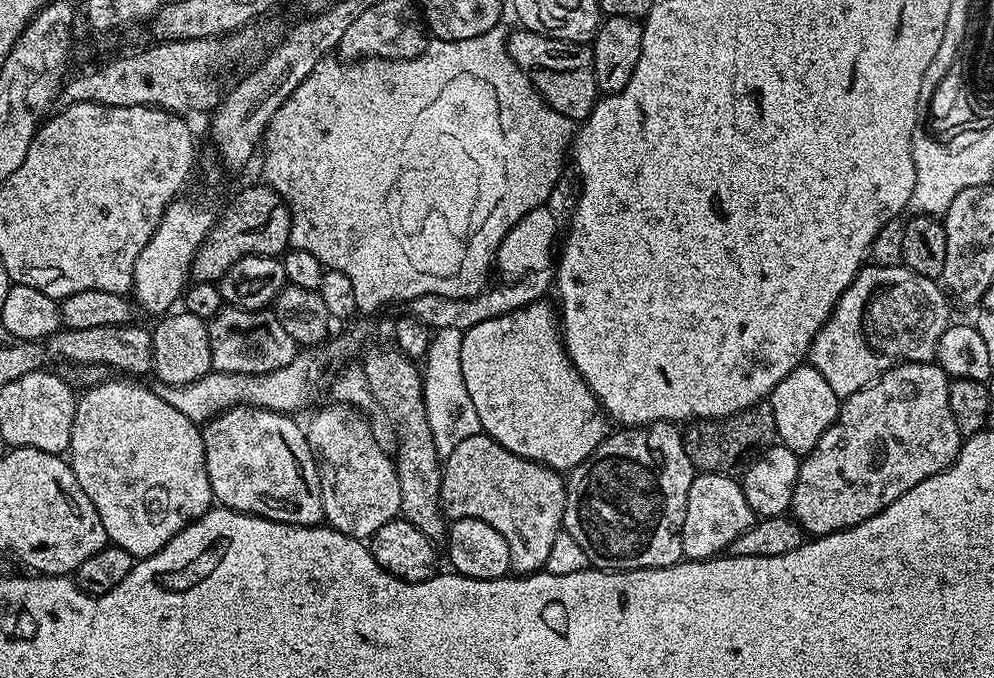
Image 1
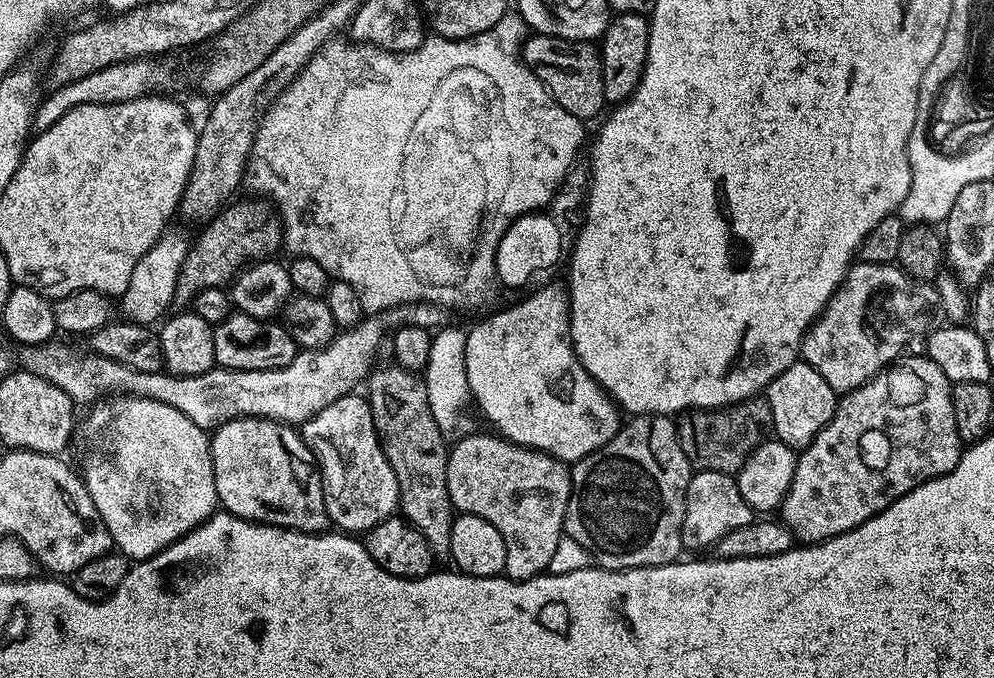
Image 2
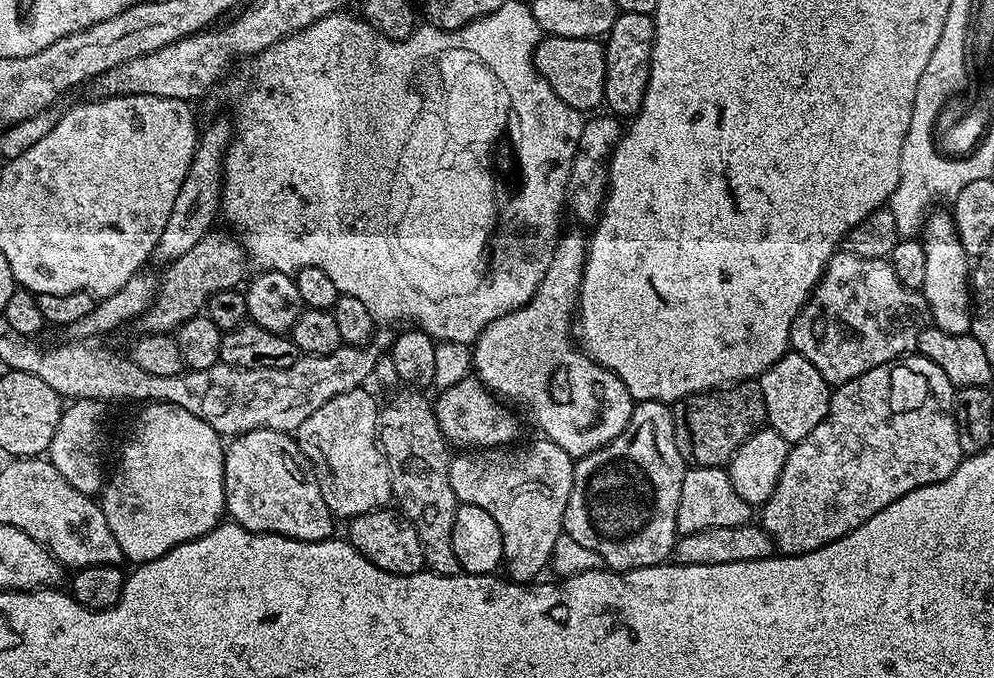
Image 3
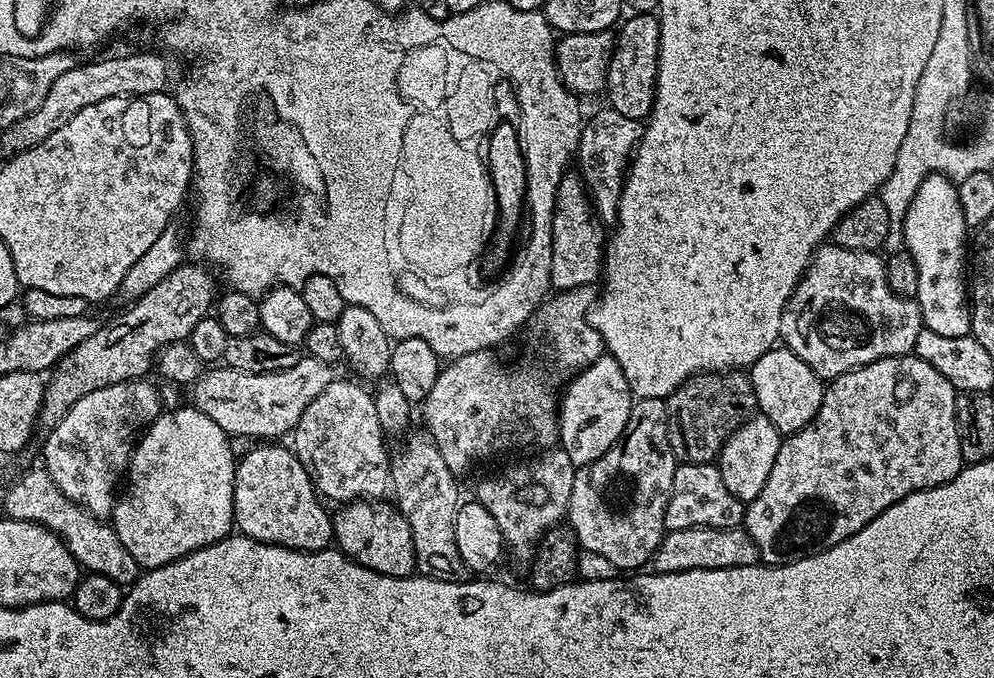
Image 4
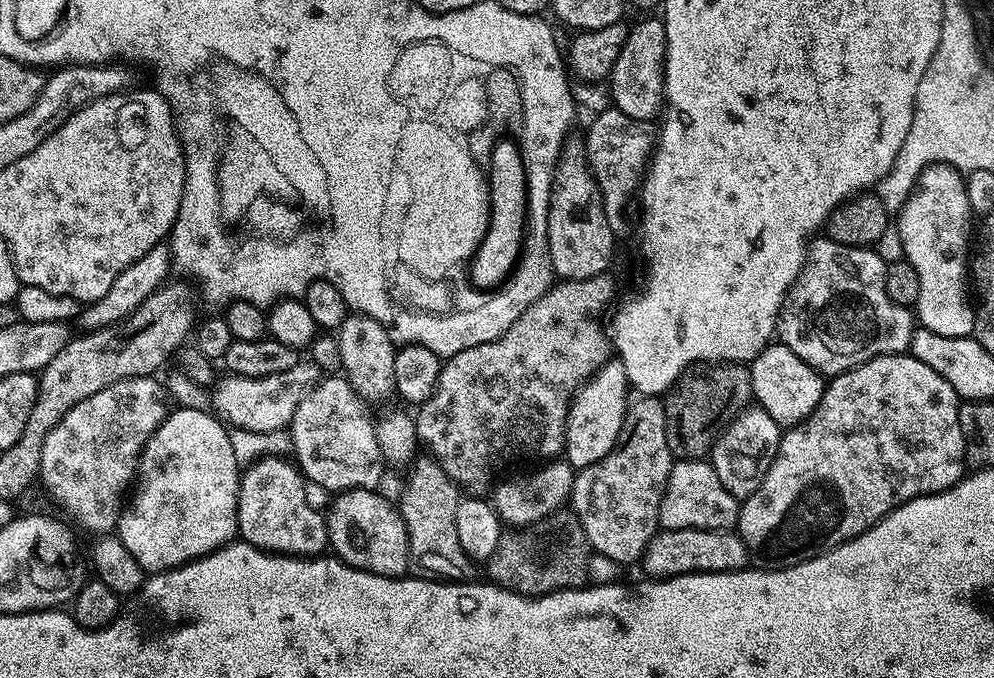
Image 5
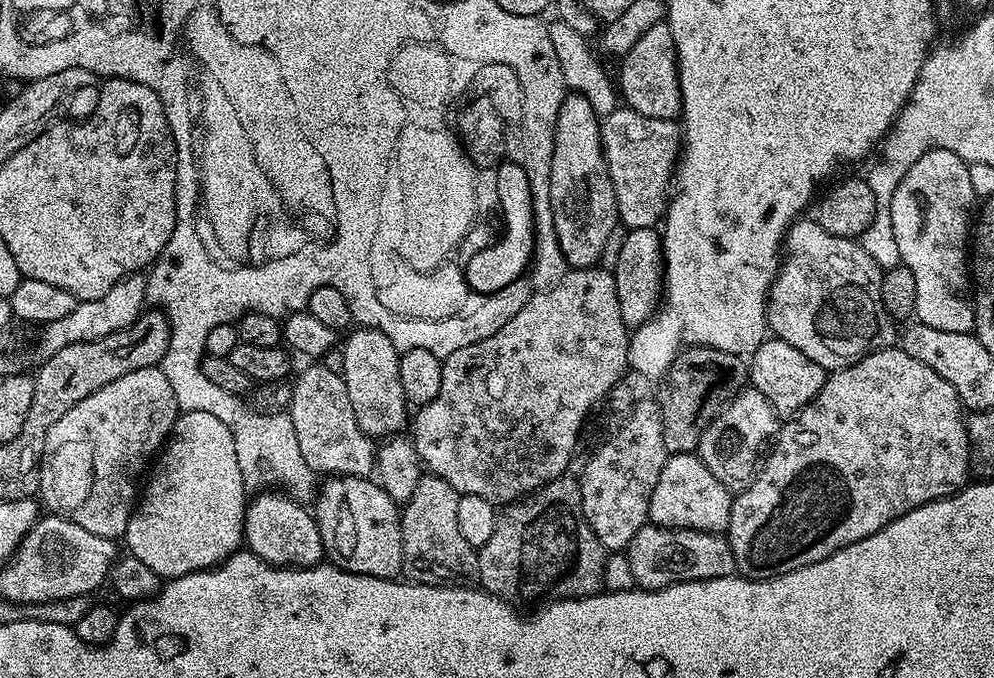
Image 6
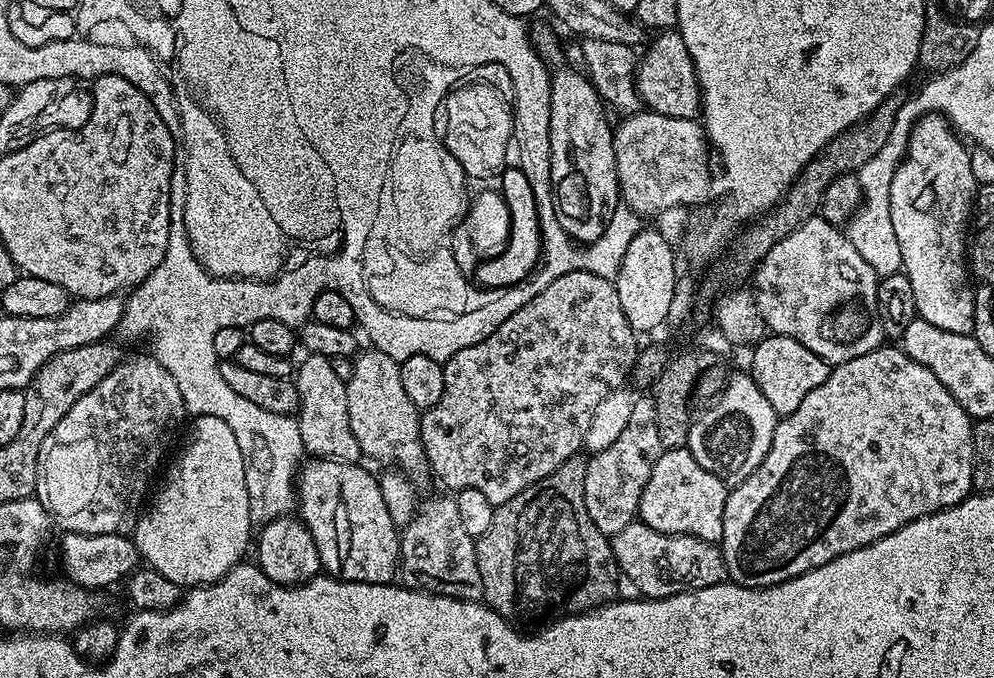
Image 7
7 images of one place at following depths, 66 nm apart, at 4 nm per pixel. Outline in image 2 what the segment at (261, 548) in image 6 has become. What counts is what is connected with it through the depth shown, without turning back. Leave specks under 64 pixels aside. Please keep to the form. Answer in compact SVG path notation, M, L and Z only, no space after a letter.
M245 416L243 420L231 420L215 429L210 439L216 499L223 511L237 520L247 520L256 526L287 528L297 534L324 534L329 531L330 521L319 467L313 463L312 451L304 447L303 435L293 425Z

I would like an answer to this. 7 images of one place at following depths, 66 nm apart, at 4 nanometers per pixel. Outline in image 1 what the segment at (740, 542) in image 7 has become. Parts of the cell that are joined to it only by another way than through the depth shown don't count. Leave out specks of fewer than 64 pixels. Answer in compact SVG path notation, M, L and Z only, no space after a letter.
M901 362L875 384L858 390L841 403L836 421L822 434L818 446L801 459L790 515L809 537L831 536L843 528L862 526L874 514L887 512L898 498L957 463L962 437L950 414L949 375L935 362Z

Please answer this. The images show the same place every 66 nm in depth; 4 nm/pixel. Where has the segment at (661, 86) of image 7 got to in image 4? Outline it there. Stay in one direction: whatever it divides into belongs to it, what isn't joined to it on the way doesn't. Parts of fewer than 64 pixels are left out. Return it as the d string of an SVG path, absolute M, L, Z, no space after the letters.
M632 14L619 25L620 36L615 37L610 70L606 85L607 107L618 110L622 118L647 121L656 101L656 75L660 57L660 22L652 14Z

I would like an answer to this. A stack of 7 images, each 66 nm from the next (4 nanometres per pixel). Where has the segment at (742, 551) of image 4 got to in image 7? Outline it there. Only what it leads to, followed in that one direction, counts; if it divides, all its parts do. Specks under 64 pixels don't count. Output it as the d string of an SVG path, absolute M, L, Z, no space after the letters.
M637 518L622 526L610 543L616 567L638 586L641 597L650 600L667 600L674 594L695 592L728 580L726 558L719 543L710 540L659 532Z

